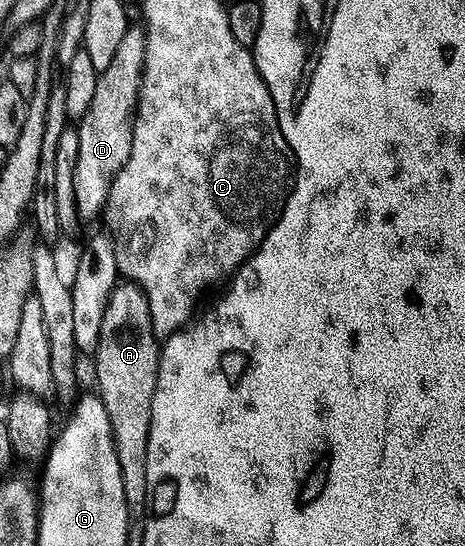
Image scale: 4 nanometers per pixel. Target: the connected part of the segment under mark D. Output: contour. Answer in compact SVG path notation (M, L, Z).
M128 27L117 54L113 54L109 66L99 73L97 86L93 90L93 102L89 110L78 121L77 166L73 178L73 194L77 198L77 214L80 221L87 222L102 213L111 183L116 174L125 166L129 150L133 146L135 108L139 104L139 87L145 62L147 33L142 27Z

